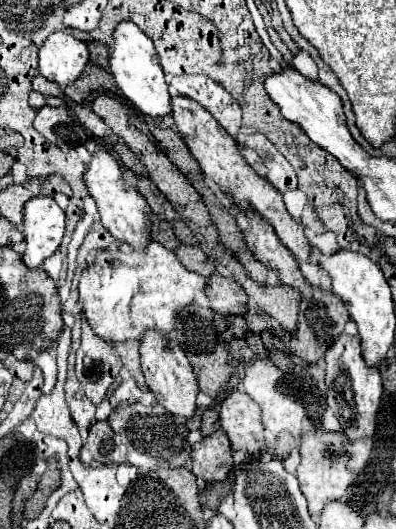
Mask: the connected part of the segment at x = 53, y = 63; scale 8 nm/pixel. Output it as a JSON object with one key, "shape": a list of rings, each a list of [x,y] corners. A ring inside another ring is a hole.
{"shape":[[[58,31],[52,33],[40,47],[38,69],[46,79],[66,87],[84,73],[88,61],[88,45],[70,33]]]}

